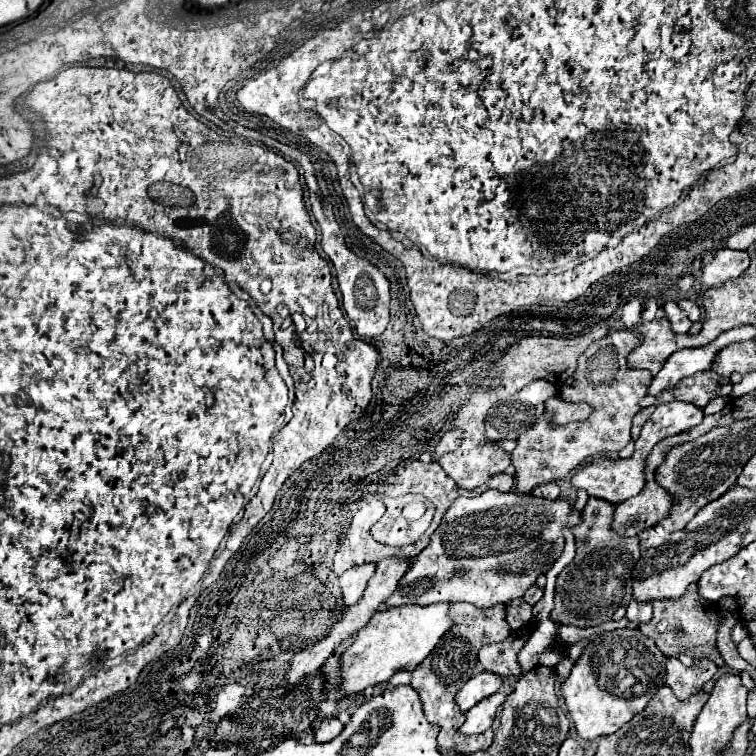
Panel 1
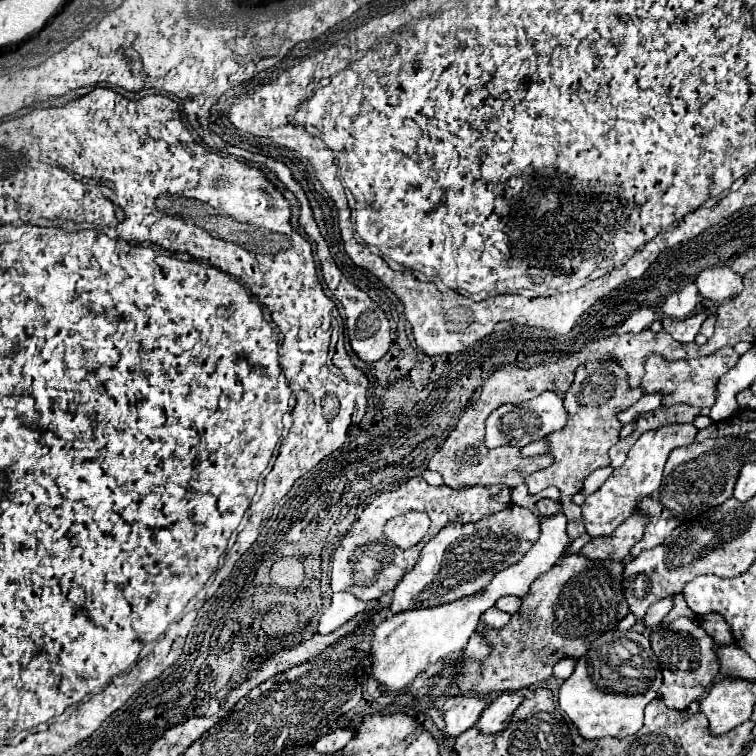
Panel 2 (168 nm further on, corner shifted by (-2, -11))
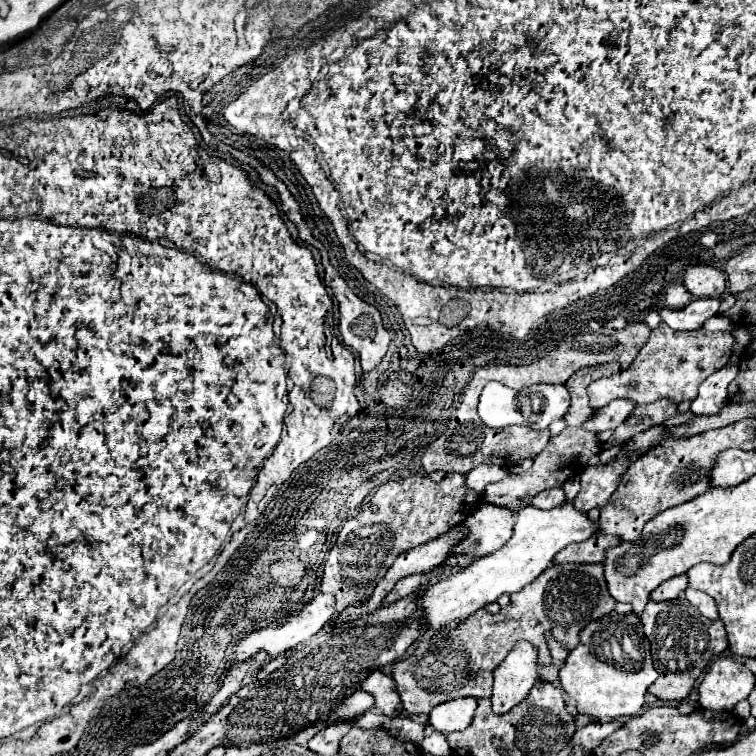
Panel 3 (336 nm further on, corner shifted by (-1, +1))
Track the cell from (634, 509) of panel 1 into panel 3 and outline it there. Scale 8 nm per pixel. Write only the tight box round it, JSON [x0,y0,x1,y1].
[554,532,620,566]

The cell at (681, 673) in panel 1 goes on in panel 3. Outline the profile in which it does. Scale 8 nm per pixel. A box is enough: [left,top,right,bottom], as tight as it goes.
[640,598,728,702]

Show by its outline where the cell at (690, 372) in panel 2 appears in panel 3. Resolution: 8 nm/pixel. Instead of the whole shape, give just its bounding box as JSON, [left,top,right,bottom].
[588,322,734,410]

